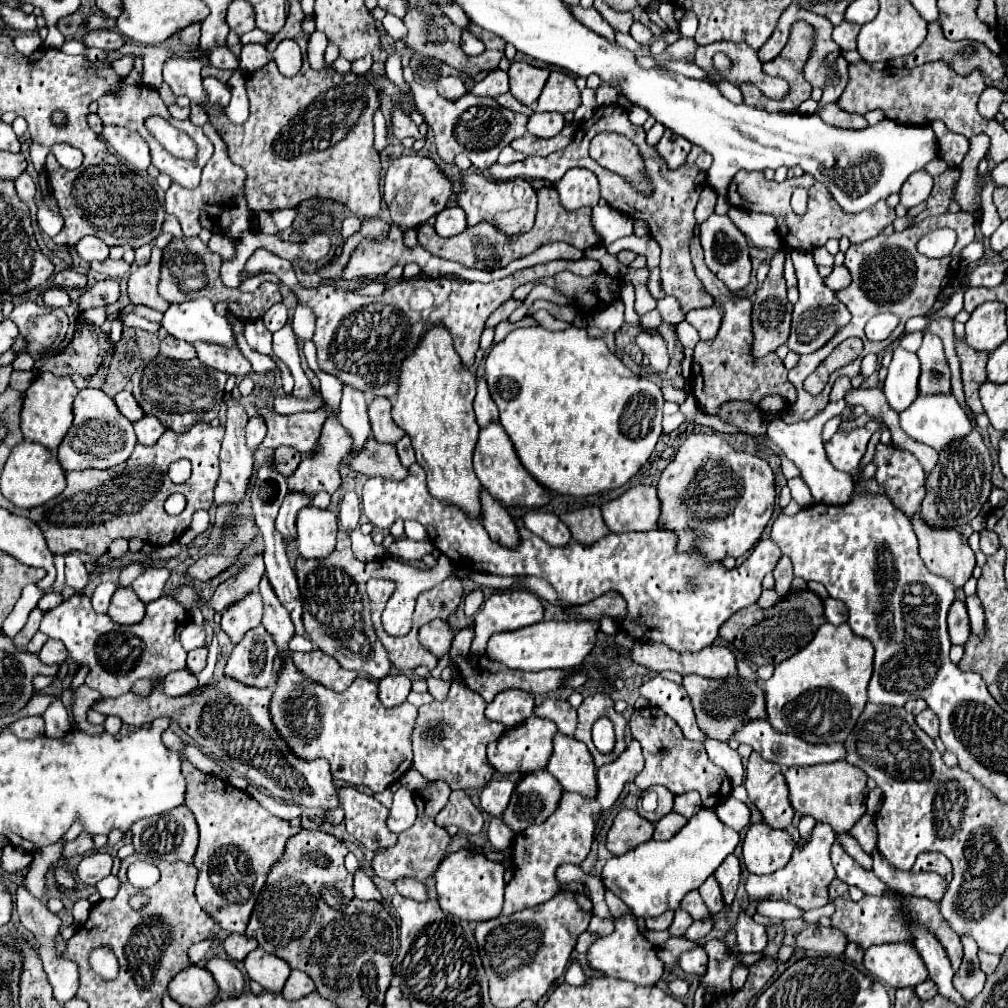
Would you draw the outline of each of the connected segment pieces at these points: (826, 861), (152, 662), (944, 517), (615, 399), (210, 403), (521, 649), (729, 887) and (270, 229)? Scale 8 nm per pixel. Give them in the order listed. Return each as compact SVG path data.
M817 823L811 835L811 841L805 849L795 847L791 861L771 875L749 875L747 879L747 893L749 903L759 901L789 901L801 907L803 911L809 911L823 907L829 903L827 887L835 879L835 869L831 863L831 847L835 843L835 831L829 829L825 823Z
M73 595L59 607L43 613L41 631L51 639L61 639L75 663L87 665L91 671L85 685L97 689L101 697L119 697L129 693L137 679L163 679L171 671L185 669L187 651L179 643L181 629L189 623L189 613L169 597L159 597L147 605L141 623L117 625L109 615L99 615L85 595Z
M973 429L961 441L947 445L939 451L939 461L933 467L933 473L925 479L925 499L921 505L921 519L935 527L955 527L957 521L973 521L981 511L983 503L987 503L991 493L991 471L993 461L989 449L985 447L981 433Z
M527 327L527 329L515 329L513 333L509 333L505 337L505 341L493 345L487 363L485 363L485 377L487 377L487 385L491 391L493 401L499 407L499 423L503 425L505 433L509 435L509 439L515 445L515 451L523 463L523 467L549 491L559 493L559 495L571 495L571 497L587 497L587 495L595 495L601 491L609 491L609 489L617 489L621 485L625 485L649 459L649 455L655 449L655 443L661 437L661 411L663 411L663 395L661 389L641 377L635 375L631 369L627 369L619 357L615 357L605 341L601 339L591 339L587 335L587 331L583 327L569 327L565 331L547 331L543 327Z
M157 355L135 369L135 373L131 375L131 383L133 383L133 397L145 411L145 415L157 417L165 425L165 429L185 433L197 421L211 423L217 417L219 407L223 403L227 377L229 375L223 371L205 367L197 357L189 361L175 361Z
M587 619L569 621L539 621L531 627L523 627L509 633L497 633L489 639L487 655L493 661L507 665L509 669L521 671L543 671L543 669L571 669L581 665L581 661L591 653L597 641L599 623Z
M729 855L719 867L717 873L713 873L715 879L719 881L725 905L731 905L737 893L737 885L739 885L739 877L741 877L741 867L739 867L739 859L735 855Z
M267 211L257 213L257 215L255 215L255 221L257 221L257 227L259 227L263 233L273 233L273 235L279 235L279 233L281 233L281 231L277 229L277 225L273 223L271 213L267 213Z

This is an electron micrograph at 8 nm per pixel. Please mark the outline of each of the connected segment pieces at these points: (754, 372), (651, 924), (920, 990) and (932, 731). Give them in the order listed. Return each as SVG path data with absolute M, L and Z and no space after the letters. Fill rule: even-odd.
M693 235L691 239L691 263L705 291L723 303L723 323L721 323L717 337L705 343L699 341L693 353L691 387L699 403L699 409L707 415L721 415L721 407L727 401L749 401L753 405L759 405L759 401L767 395L781 395L791 405L791 401L797 399L797 393L795 393L795 387L787 379L787 369L783 361L775 353L769 353L765 357L751 355L751 345L753 345L751 307L753 303L745 299L731 299L731 291L703 263L703 249L701 249L697 235Z
M667 911L661 917L645 919L645 927L651 929L651 931L665 931L671 925L671 921L673 921L673 911Z
M927 979L927 981L923 981L923 983L919 983L919 985L915 987L915 993L917 993L917 997L919 997L921 1001L933 999L933 997L937 995L937 985L935 985L931 979Z
M925 709L925 711L921 711L919 715L915 715L915 721L917 721L917 725L919 725L931 739L937 739L937 735L939 735L939 719L937 719L937 715L935 715L931 709Z

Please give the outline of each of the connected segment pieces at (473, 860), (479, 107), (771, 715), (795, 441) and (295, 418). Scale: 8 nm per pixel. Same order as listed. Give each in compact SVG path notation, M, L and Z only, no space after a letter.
M461 849L445 857L445 861L437 867L435 875L437 875L439 905L445 913L475 923L495 919L497 915L501 915L503 889L505 889L505 881L503 881L505 867L501 863L493 863L481 853Z
M403 73L404 79L411 86L412 96L415 97L415 105L419 113L425 117L425 123L433 129L437 155L445 163L453 163L455 155L463 153L471 159L471 163L483 171L489 165L497 161L497 155L503 147L507 147L513 139L523 137L527 133L527 115L513 113L501 105L497 105L495 99L475 97L473 93L465 93L459 99L443 99L436 91L435 86L422 86L414 73Z
M823 623L815 633L813 641L795 653L793 657L785 659L783 663L775 665L773 677L767 681L759 681L765 687L767 695L767 721L781 733L793 733L809 743L833 743L845 741L851 733L857 717L863 713L867 705L867 683L873 673L873 645L863 637L857 637L847 623L835 627L831 623Z
M837 401L837 403L829 403L821 413L817 413L817 417L809 419L809 421L797 421L793 425L787 425L783 419L775 419L775 431L771 429L771 439L783 449L783 453L801 469L801 477L803 481L809 485L811 495L815 499L815 503L825 503L825 505L845 505L845 501L849 501L851 493L853 493L853 481L851 475L837 471L823 449L823 439L821 439L821 431L823 425L841 415L845 411L845 401Z
M257 399L255 407L259 407L259 415L265 419L269 429L259 449L275 449L281 445L289 445L301 451L301 455L317 453L319 435L327 419L327 411L279 415L273 411L273 407L269 407L267 401L261 399Z

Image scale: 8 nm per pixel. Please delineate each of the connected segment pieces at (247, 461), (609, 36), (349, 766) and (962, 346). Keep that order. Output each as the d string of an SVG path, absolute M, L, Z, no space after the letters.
M231 395L225 399L227 405L227 423L225 423L225 437L223 437L223 447L221 447L221 475L215 487L215 503L239 503L245 497L245 489L249 483L249 477L253 473L253 453L249 451L247 443L245 443L245 425L249 421L245 409L239 405L237 399L233 399Z
M577 5L577 7L571 7L571 11L573 11L573 15L575 15L583 25L587 25L591 31L599 33L599 35L605 37L607 41L615 41L615 35L613 35L611 25L599 15L599 11L597 11L595 7L583 9L581 5Z
M267 577L261 579L259 593L265 601L265 631L273 637L273 643L283 659L269 705L269 713L279 737L287 741L295 757L327 759L333 779L339 779L347 785L365 785L373 793L379 793L393 781L399 781L401 775L411 767L413 759L409 737L415 725L417 707L407 701L393 709L383 707L377 697L377 683L365 677L357 677L353 685L341 693L333 693L331 689L309 681L309 677L303 677L303 673L299 673L299 669L293 665L289 651L289 641L295 637L293 621L273 593Z
M957 341L957 355L961 361L961 375L963 375L963 387L965 387L965 401L975 413L983 413L981 401L979 401L979 385L985 383L987 375L985 365L989 353L985 351L975 351L967 347L967 343Z

